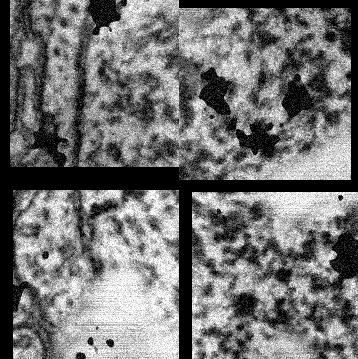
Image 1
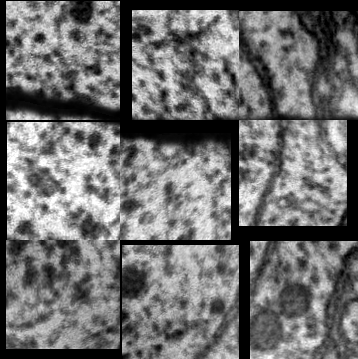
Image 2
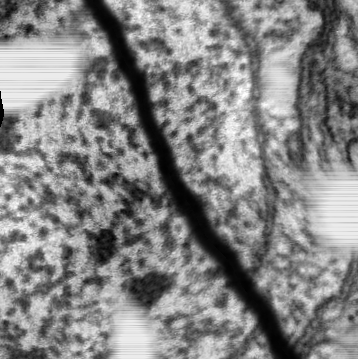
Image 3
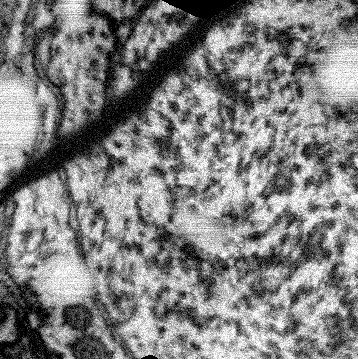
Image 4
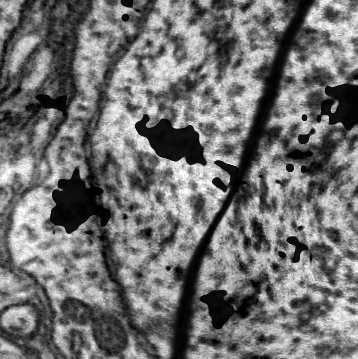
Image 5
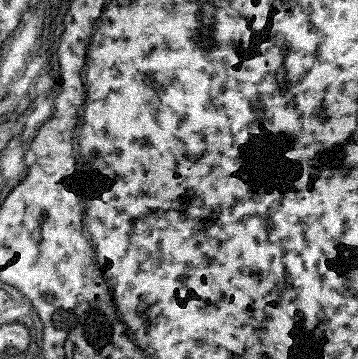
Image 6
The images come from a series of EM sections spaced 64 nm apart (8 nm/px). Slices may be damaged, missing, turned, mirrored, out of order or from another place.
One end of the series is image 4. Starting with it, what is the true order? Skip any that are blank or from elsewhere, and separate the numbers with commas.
4, 1, 3, 2, 5, 6

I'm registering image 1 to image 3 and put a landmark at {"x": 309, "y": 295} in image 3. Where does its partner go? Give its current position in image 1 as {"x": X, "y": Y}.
{"x": 44, "y": 280}

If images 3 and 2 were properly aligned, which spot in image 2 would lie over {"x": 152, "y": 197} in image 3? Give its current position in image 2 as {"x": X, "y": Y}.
{"x": 120, "y": 196}

